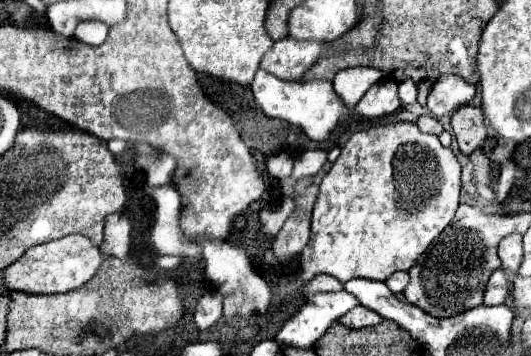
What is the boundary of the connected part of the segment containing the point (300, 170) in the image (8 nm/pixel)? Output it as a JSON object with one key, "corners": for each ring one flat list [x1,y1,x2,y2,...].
{"corners":[[305,151,303,155,299,155,299,159,295,161,293,175,283,183,283,193,289,195,291,189,293,189,293,183,297,179,307,177,307,175,315,175,317,171,321,171,325,161,327,161,327,153,325,151]]}

